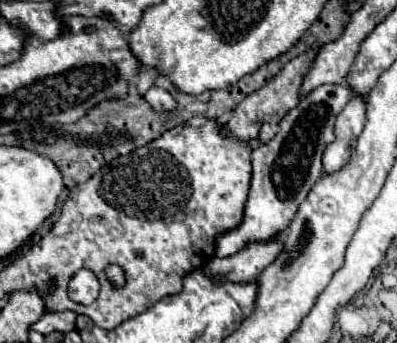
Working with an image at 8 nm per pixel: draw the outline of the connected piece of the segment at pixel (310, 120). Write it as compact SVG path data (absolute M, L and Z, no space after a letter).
M321 85L301 97L299 105L281 119L277 135L251 151L251 187L245 203L243 220L237 229L221 233L215 241L215 255L229 257L253 239L269 239L285 231L297 213L301 201L323 175L323 151L333 141L333 125L341 109L353 97L349 85Z

